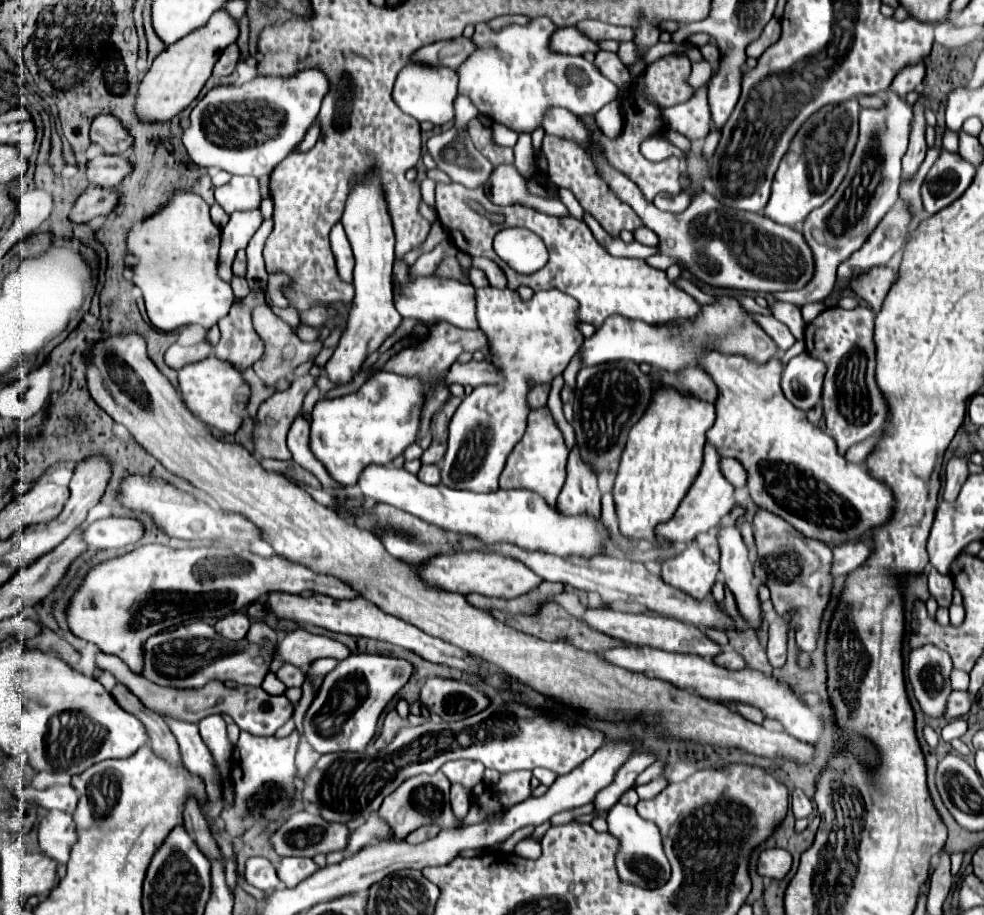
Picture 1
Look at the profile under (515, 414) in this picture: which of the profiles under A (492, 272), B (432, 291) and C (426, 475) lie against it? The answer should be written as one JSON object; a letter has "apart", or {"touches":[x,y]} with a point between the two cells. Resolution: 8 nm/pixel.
{"A":{"touches":[497,287]},"B":{"touches":[474,309]},"C":{"touches":[440,473]}}

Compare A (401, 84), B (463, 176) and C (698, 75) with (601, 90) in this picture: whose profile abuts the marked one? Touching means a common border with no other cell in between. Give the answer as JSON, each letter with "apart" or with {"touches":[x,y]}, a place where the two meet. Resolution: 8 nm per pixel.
{"A":{"touches":[458,81]},"B":{"touches":[471,102]},"C":"apart"}

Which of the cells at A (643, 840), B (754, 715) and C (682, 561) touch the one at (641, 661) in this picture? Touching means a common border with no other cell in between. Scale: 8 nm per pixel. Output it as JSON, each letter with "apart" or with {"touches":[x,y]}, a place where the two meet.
{"A":"apart","B":{"touches":[752,705]},"C":"apart"}

